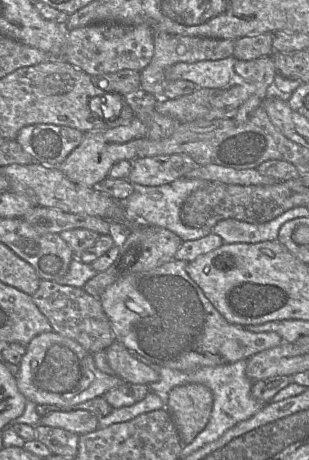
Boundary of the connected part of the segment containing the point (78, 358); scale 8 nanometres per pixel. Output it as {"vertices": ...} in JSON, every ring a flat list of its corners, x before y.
{"vertices":[[55,331,35,336,26,346,17,375,19,391,28,401,37,405,52,404,70,406,101,397,125,381,117,375,100,371,94,363,93,354,76,341]]}

